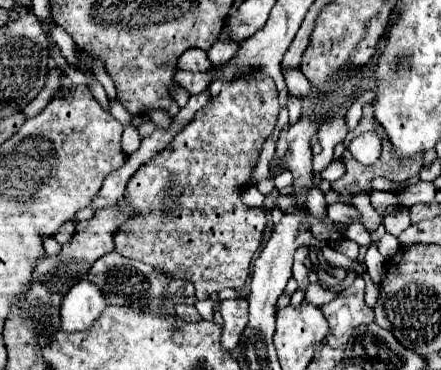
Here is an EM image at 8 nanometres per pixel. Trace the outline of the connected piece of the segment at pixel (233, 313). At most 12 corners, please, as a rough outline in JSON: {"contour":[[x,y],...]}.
{"contour":[[245,299],[221,301],[221,345],[233,351],[247,325]]}

